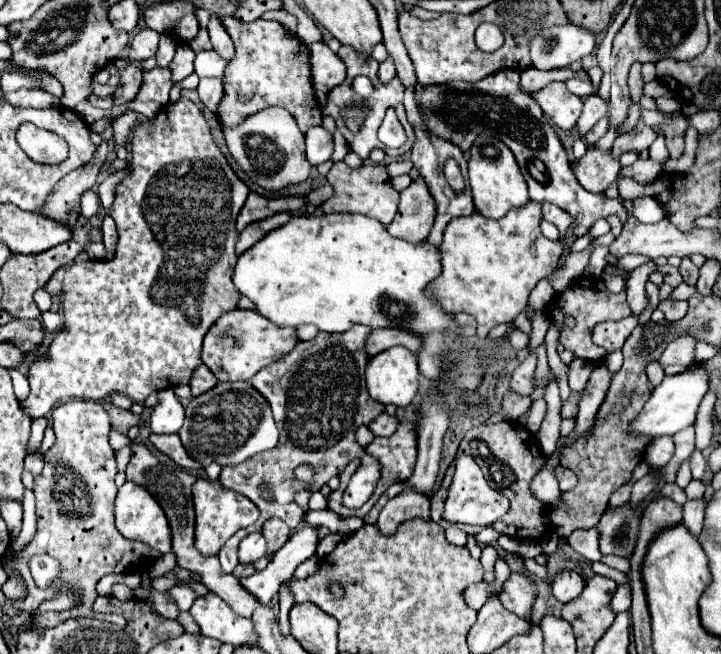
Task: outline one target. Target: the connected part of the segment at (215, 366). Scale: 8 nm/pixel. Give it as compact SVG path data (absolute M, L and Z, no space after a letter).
M230 310L208 330L202 348L202 362L220 382L250 380L260 368L276 362L280 356L288 354L296 346L296 330L280 328L268 318L250 310Z

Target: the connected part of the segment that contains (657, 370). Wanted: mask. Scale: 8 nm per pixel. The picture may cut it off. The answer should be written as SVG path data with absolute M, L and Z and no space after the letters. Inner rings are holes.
M658 361L651 362L647 368L646 368L646 374L648 377L651 390L654 390L656 387L658 387L663 378L664 378L664 370L661 367L661 365L658 363Z

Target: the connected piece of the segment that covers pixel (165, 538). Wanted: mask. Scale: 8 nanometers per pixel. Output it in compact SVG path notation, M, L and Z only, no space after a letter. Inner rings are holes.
M128 480L118 490L118 496L116 496L116 528L124 538L144 542L162 554L168 554L172 550L172 536L170 536L170 526L164 510L142 486Z

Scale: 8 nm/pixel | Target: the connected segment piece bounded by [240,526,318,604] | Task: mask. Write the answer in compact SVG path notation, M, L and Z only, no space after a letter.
M300 528L290 536L290 540L274 554L268 566L262 572L256 572L248 578L242 578L240 584L252 592L262 604L270 604L272 596L278 594L280 586L288 582L294 570L308 558L316 554L318 546L318 530L316 528Z

